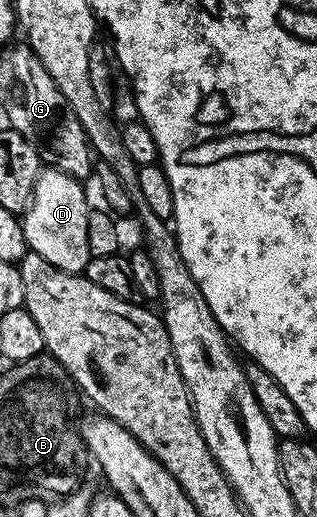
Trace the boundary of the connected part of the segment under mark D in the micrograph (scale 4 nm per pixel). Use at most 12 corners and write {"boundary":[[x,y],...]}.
{"boundary":[[45,167],[22,218],[29,251],[83,273],[83,183]]}

